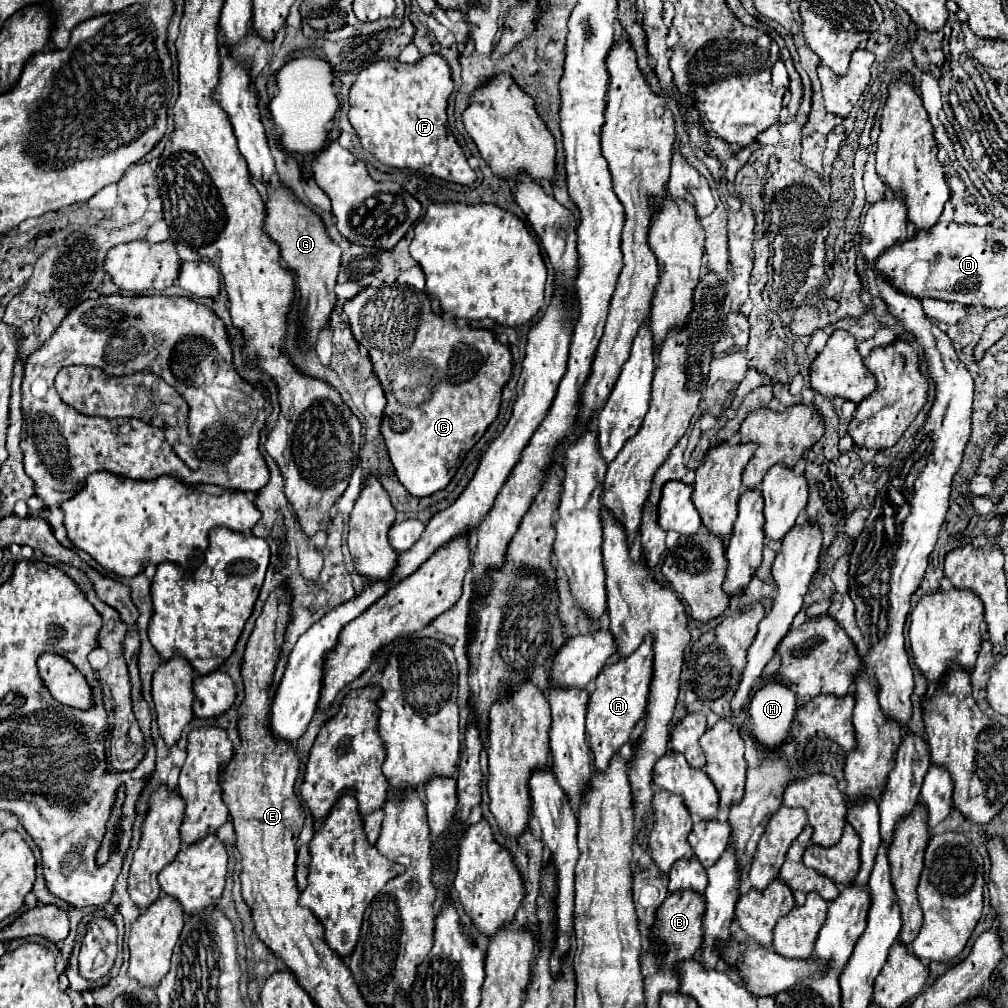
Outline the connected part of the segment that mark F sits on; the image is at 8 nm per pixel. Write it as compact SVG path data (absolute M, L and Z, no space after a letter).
M426 55L414 65L400 61L376 61L368 69L364 69L350 87L348 119L358 133L362 147L368 153L372 153L380 163L396 169L420 171L458 185L472 185L476 181L476 173L470 169L464 151L460 149L448 127L446 107L452 91L454 91L452 71L440 55Z

